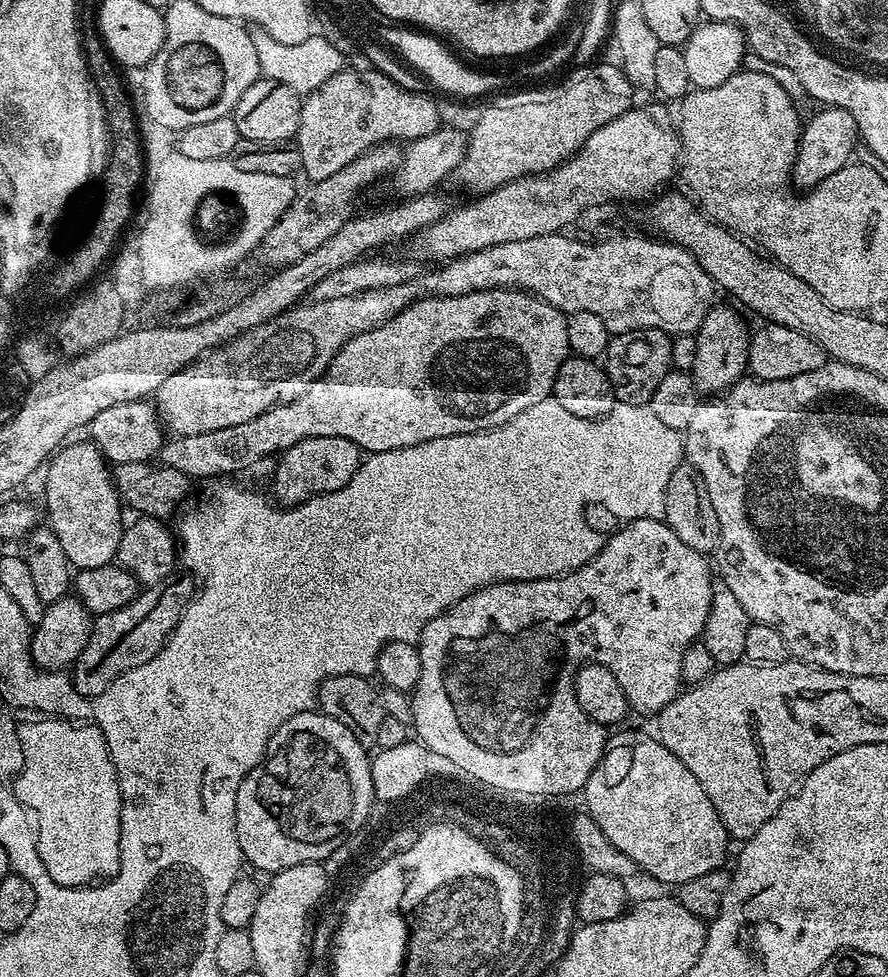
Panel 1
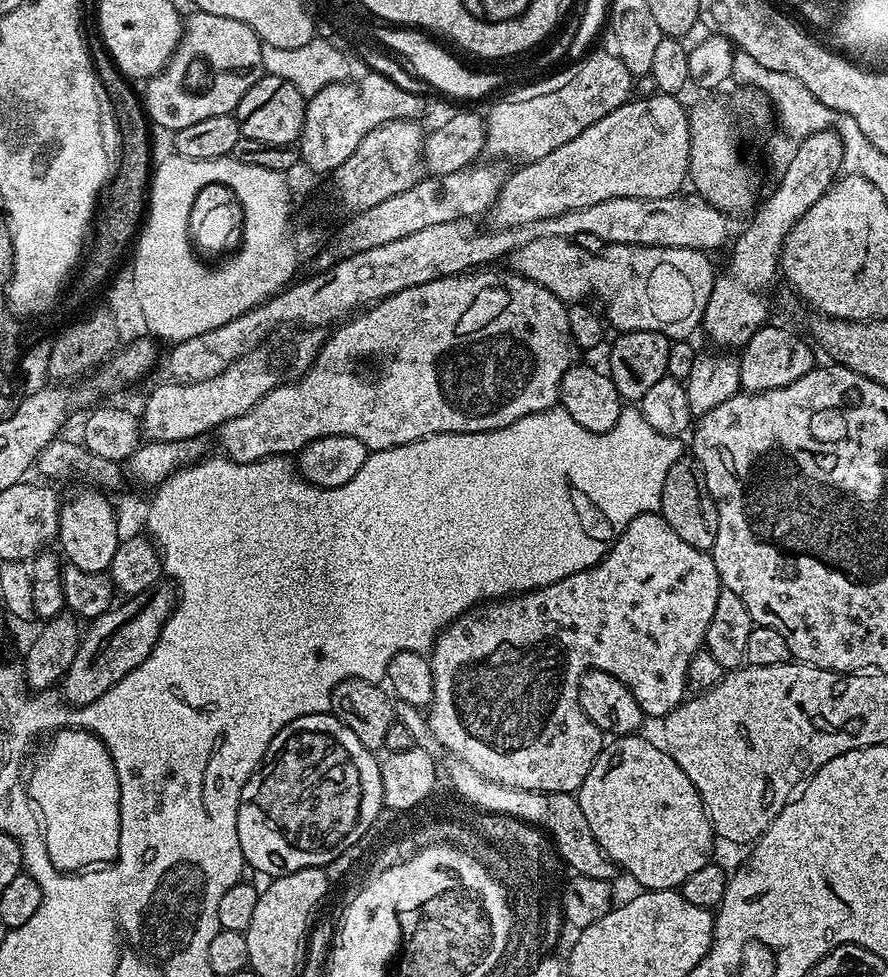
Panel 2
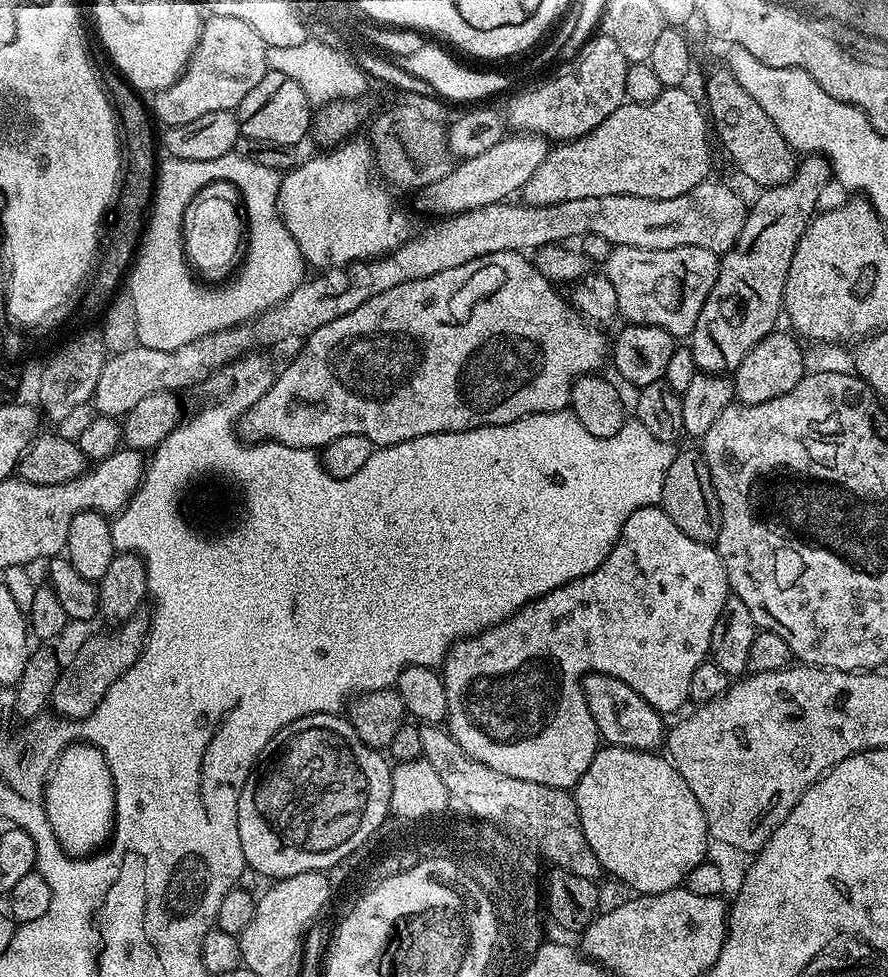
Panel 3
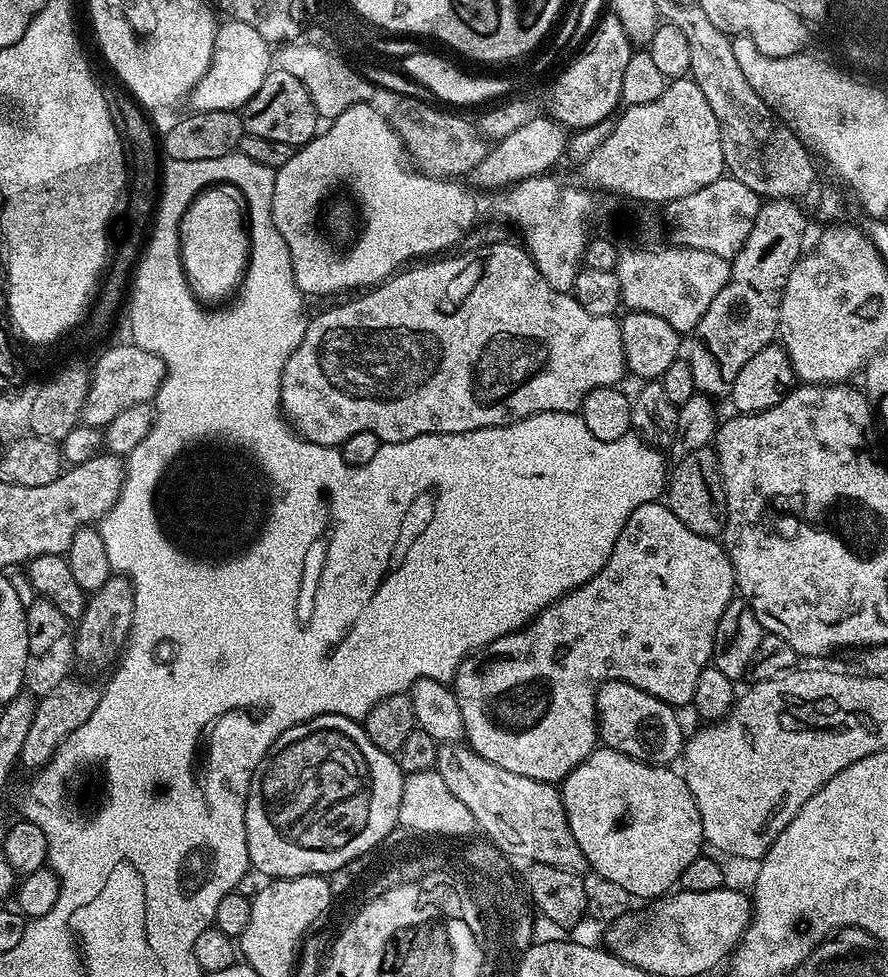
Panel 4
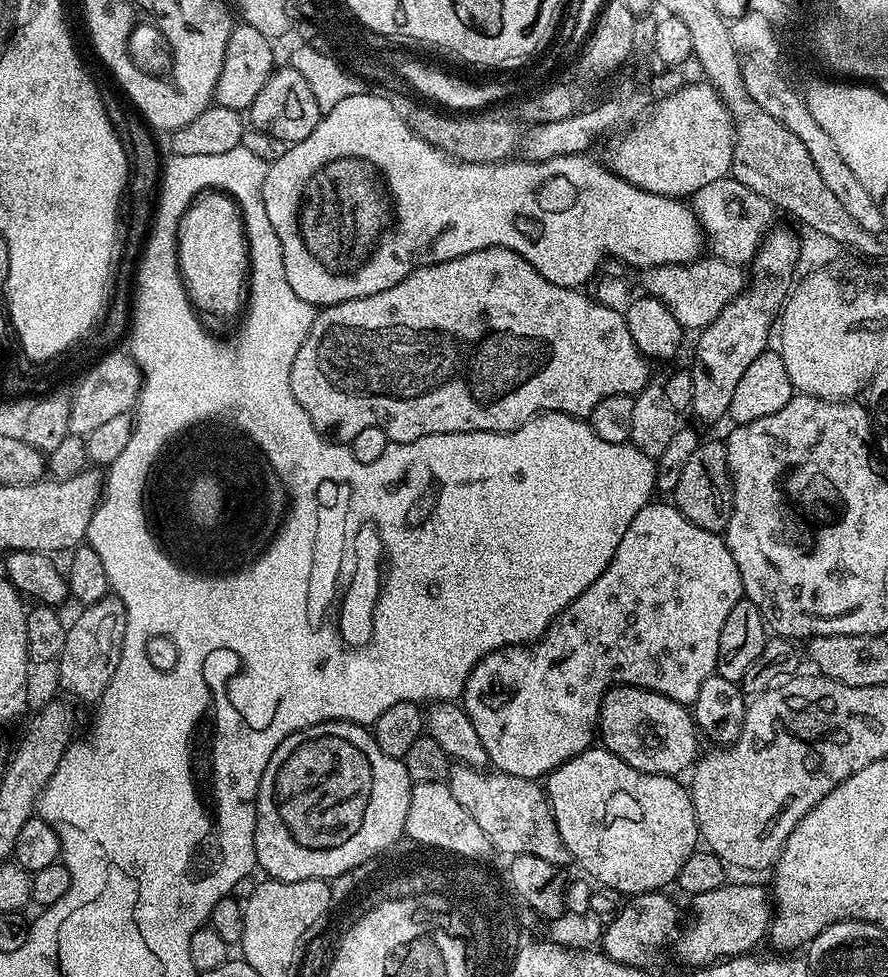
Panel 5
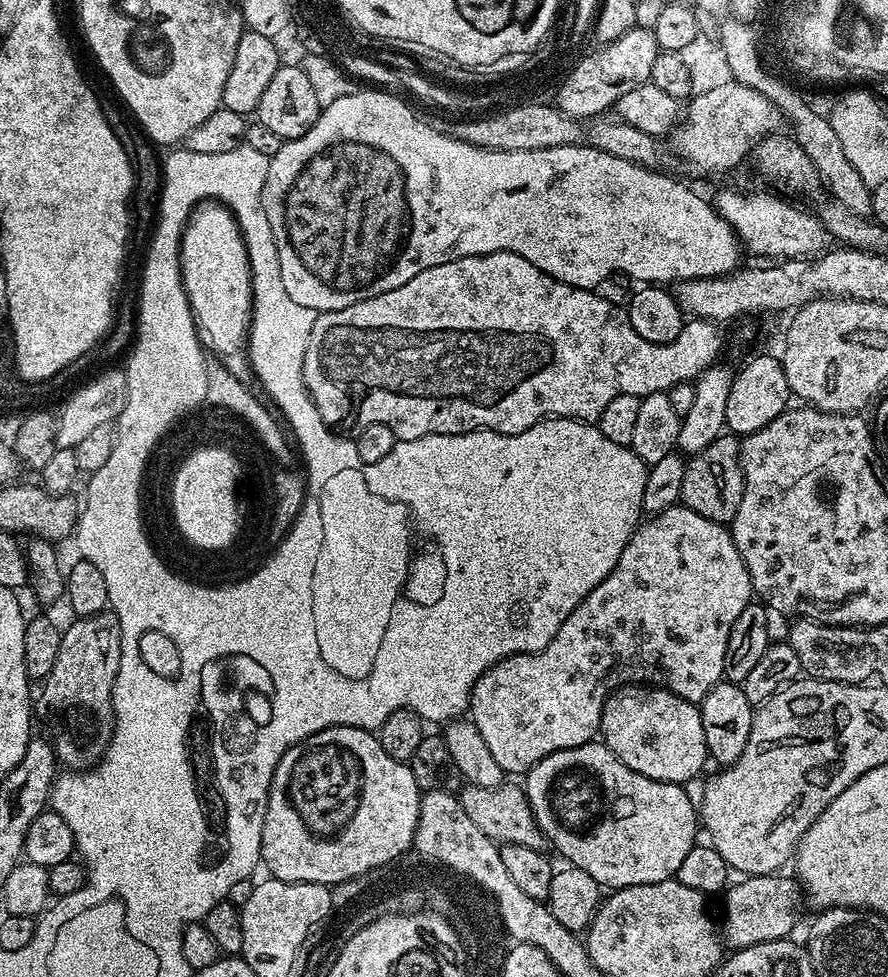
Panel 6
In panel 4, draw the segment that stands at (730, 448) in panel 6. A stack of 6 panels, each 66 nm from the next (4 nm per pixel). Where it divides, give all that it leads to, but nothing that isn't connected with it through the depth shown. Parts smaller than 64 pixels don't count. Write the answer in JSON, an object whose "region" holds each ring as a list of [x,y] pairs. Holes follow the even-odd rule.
{"region":[[[715,447],[693,450],[691,454],[686,454],[686,458],[675,461],[674,467],[676,469],[673,472],[671,469],[666,480],[666,503],[674,518],[678,518],[682,526],[694,530],[694,534],[713,538],[723,537],[728,511]]]}

